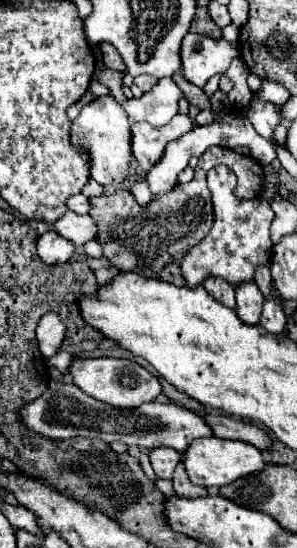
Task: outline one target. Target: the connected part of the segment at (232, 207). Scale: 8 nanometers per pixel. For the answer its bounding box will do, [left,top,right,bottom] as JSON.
[182,166,272,286]

